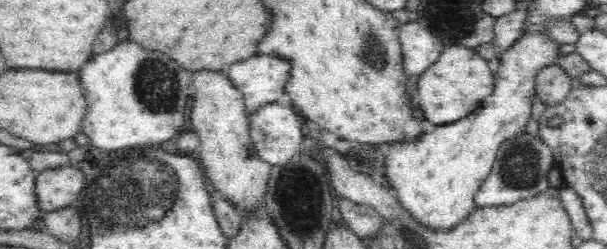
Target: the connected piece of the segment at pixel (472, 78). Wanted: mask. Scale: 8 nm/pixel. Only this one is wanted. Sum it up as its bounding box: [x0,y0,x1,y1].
[417,44,494,127]

